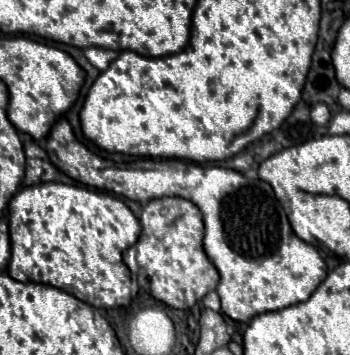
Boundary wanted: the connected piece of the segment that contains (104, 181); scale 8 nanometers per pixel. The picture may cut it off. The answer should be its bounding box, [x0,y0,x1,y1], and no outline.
[44,118,326,322]

